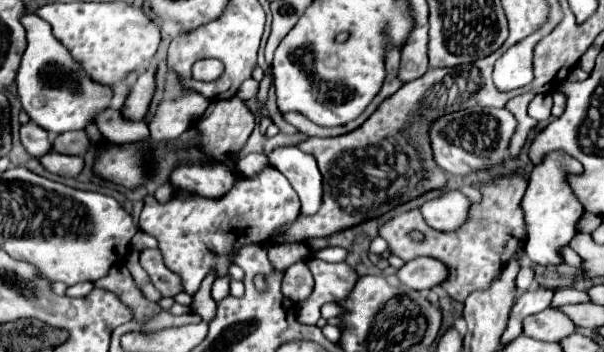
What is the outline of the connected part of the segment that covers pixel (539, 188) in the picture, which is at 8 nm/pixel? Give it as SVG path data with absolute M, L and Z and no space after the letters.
M551 151L547 157L533 167L529 177L529 187L523 197L525 211L525 227L527 241L525 253L537 265L559 265L563 263L559 257L559 249L569 245L569 239L577 233L575 223L583 215L583 205L575 197L571 185L567 183L567 175L577 174L584 170L582 164L563 151Z

